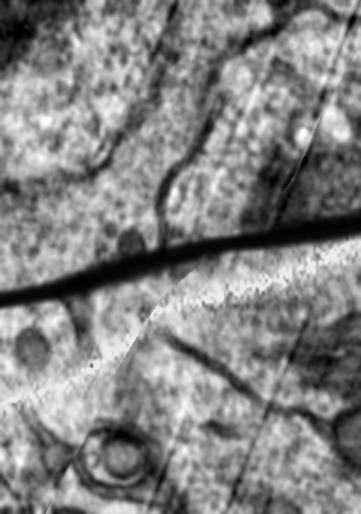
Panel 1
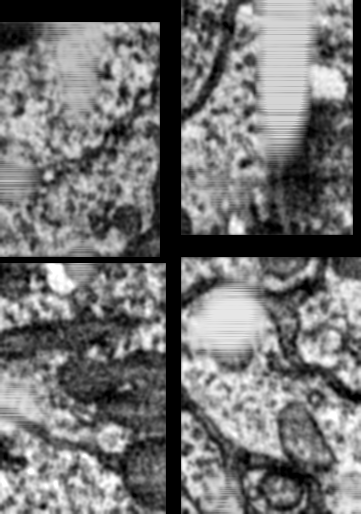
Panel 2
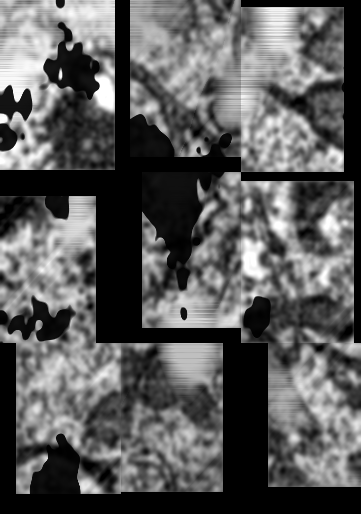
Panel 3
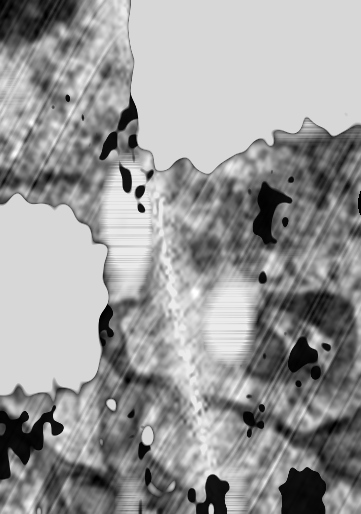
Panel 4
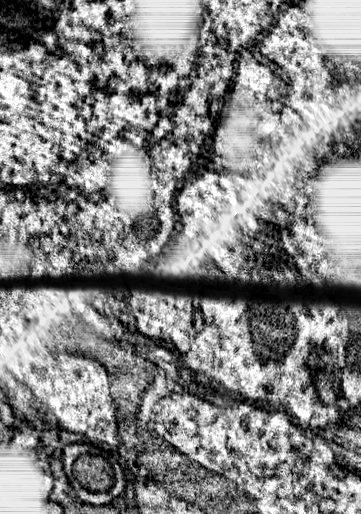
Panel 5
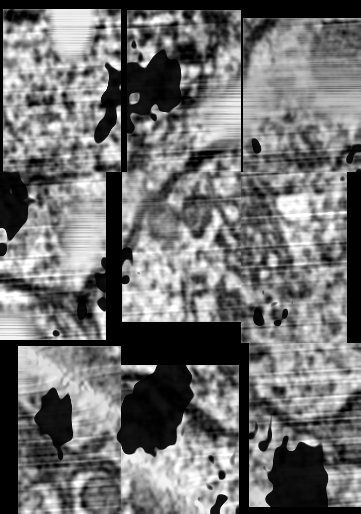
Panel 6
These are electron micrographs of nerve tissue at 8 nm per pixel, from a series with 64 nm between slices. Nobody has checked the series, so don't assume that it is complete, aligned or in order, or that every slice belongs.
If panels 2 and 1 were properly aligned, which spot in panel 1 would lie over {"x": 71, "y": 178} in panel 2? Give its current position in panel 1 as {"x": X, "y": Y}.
{"x": 76, "y": 200}

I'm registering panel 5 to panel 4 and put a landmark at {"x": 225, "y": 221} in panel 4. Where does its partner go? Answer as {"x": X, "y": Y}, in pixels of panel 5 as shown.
{"x": 232, "y": 257}

